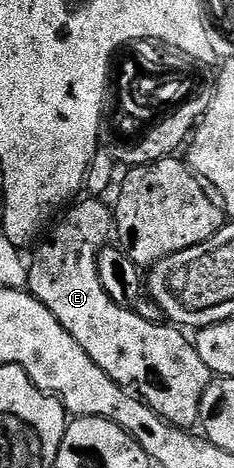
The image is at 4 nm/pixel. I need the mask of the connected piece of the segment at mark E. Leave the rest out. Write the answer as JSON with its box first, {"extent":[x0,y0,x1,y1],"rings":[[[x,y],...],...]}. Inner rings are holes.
{"extent":[27,197,211,428],"rings":[[[97,197],[74,202],[48,232],[49,240],[47,235],[32,252],[27,290],[55,313],[59,325],[83,345],[87,357],[91,357],[107,377],[136,393],[174,427],[196,428],[211,373],[184,330],[165,323],[143,321],[136,310],[120,307],[108,296],[100,281],[97,255],[110,242],[109,234],[112,236],[114,231],[115,215],[110,204],[108,207]]]}

